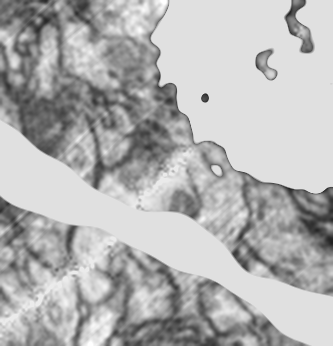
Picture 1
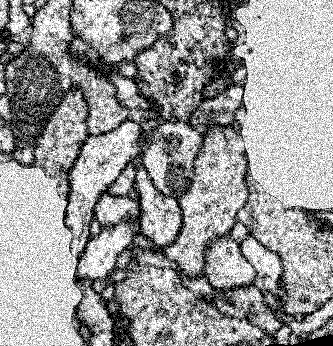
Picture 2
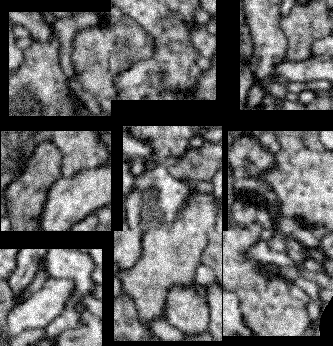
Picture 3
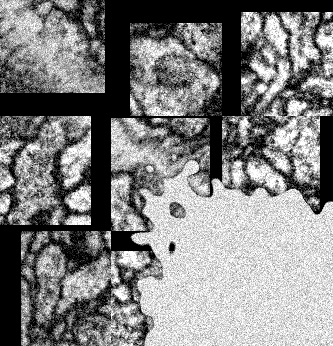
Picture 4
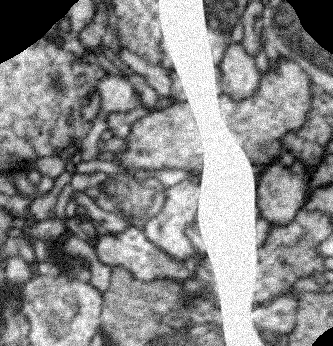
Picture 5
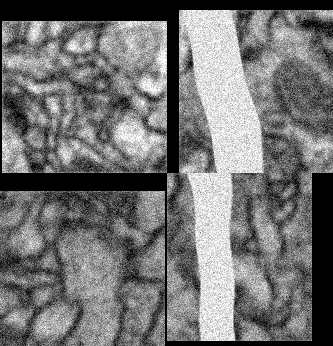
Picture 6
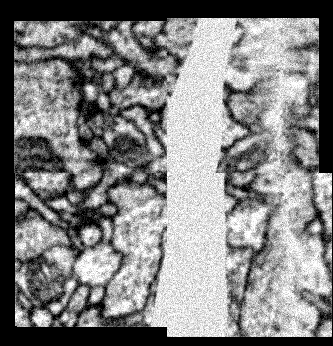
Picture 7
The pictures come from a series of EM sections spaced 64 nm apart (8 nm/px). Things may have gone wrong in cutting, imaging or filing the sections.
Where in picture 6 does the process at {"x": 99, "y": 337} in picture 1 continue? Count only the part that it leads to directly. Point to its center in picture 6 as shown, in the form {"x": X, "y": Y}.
{"x": 241, "y": 267}

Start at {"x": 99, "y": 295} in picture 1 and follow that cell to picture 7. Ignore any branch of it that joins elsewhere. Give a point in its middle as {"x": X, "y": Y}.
{"x": 246, "y": 227}

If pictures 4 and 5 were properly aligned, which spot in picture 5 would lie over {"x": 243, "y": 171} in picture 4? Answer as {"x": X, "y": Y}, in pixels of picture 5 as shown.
{"x": 82, "y": 150}

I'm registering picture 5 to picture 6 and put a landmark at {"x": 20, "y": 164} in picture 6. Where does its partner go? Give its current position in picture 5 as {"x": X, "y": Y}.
{"x": 57, "y": 140}

